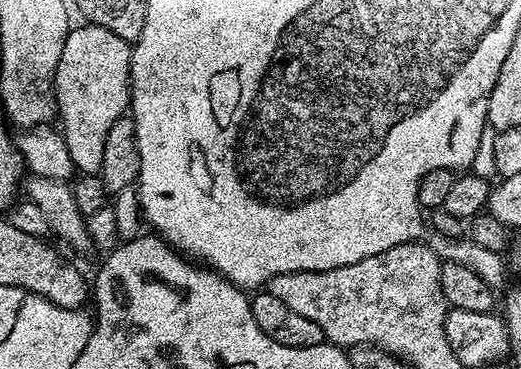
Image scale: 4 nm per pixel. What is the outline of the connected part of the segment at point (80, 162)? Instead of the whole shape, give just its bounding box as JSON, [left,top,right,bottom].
[54,22,131,174]

